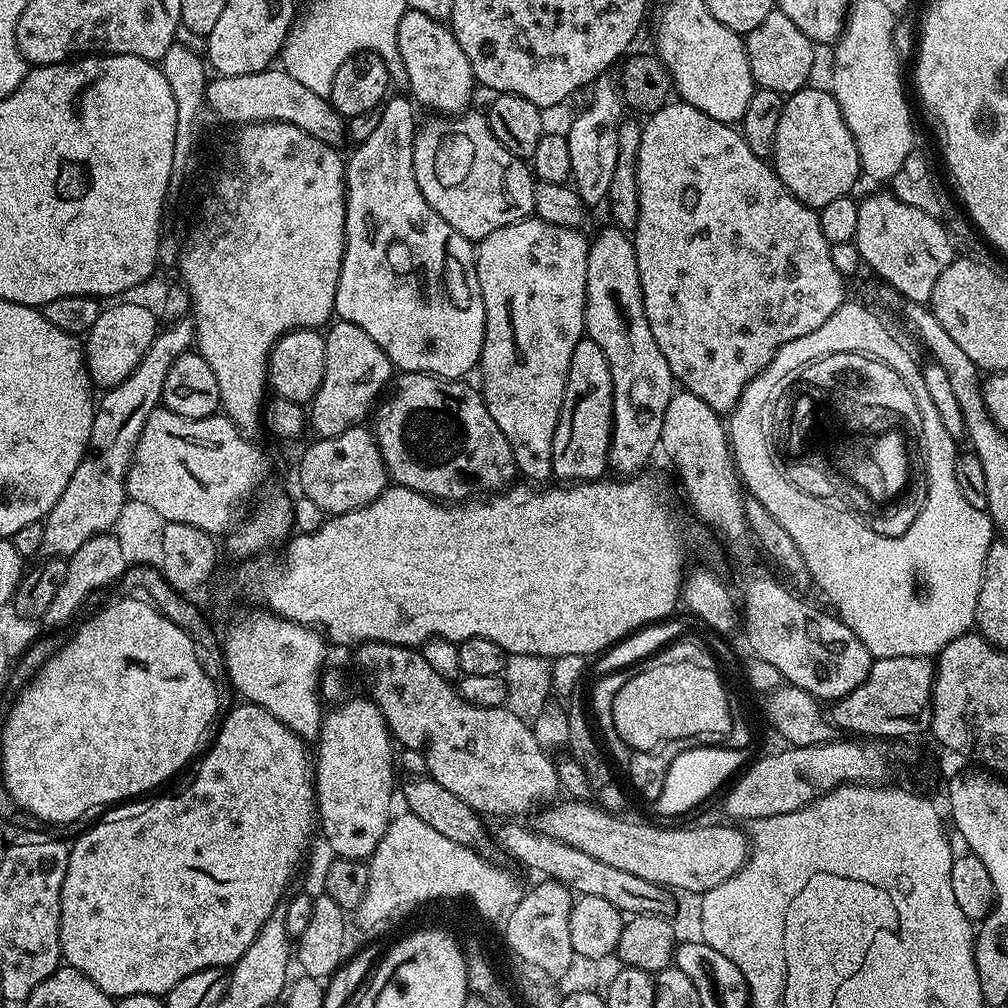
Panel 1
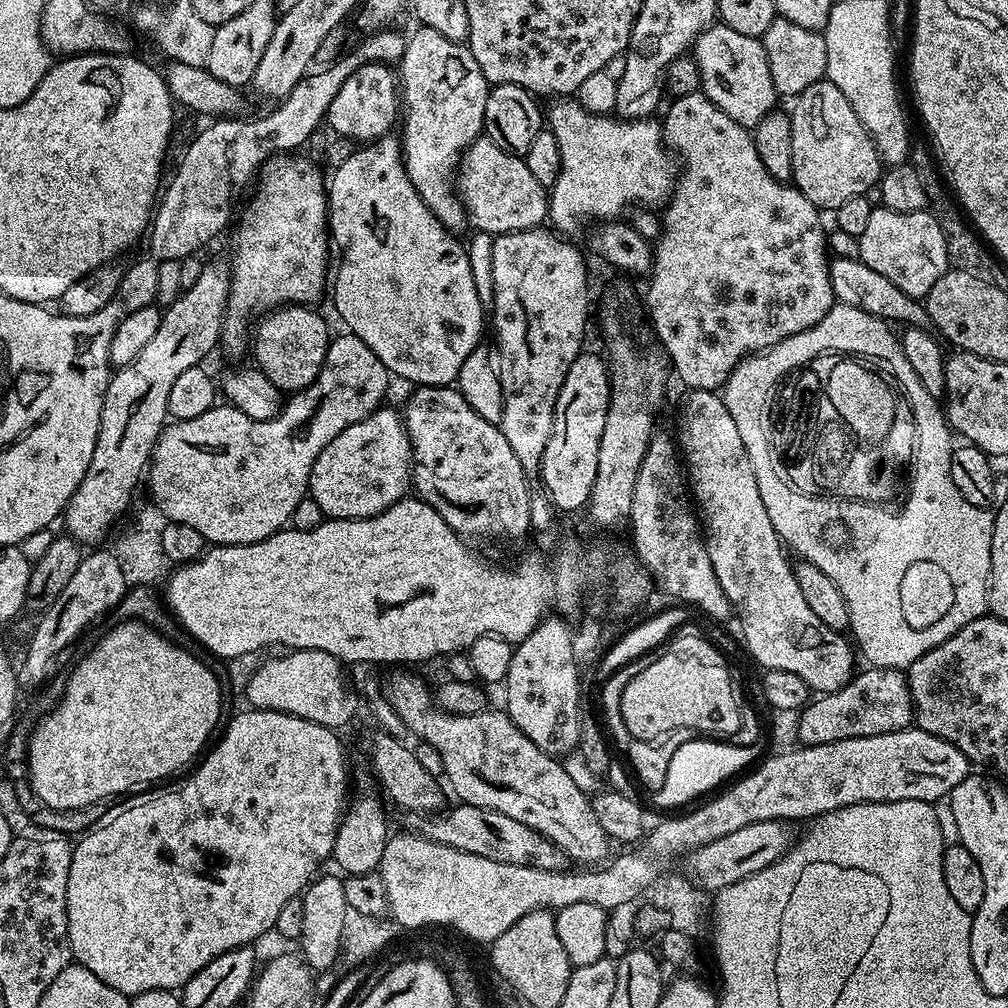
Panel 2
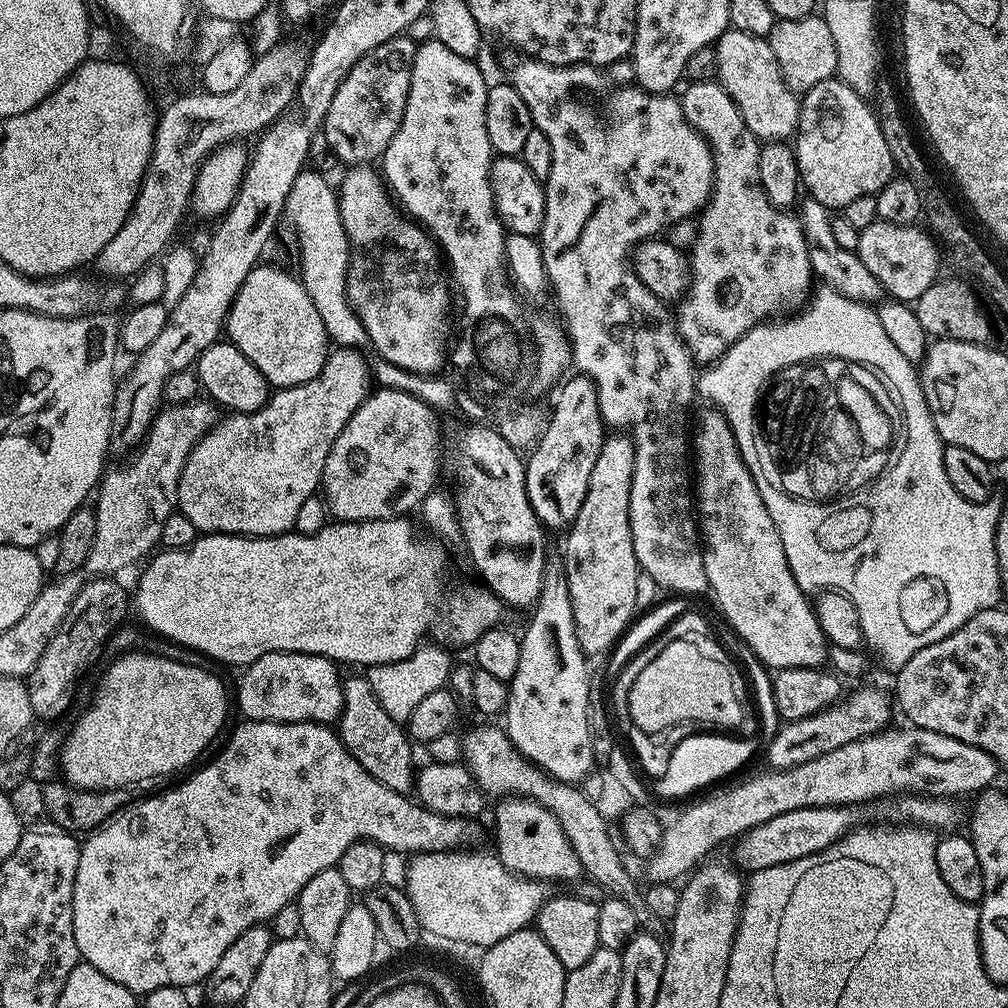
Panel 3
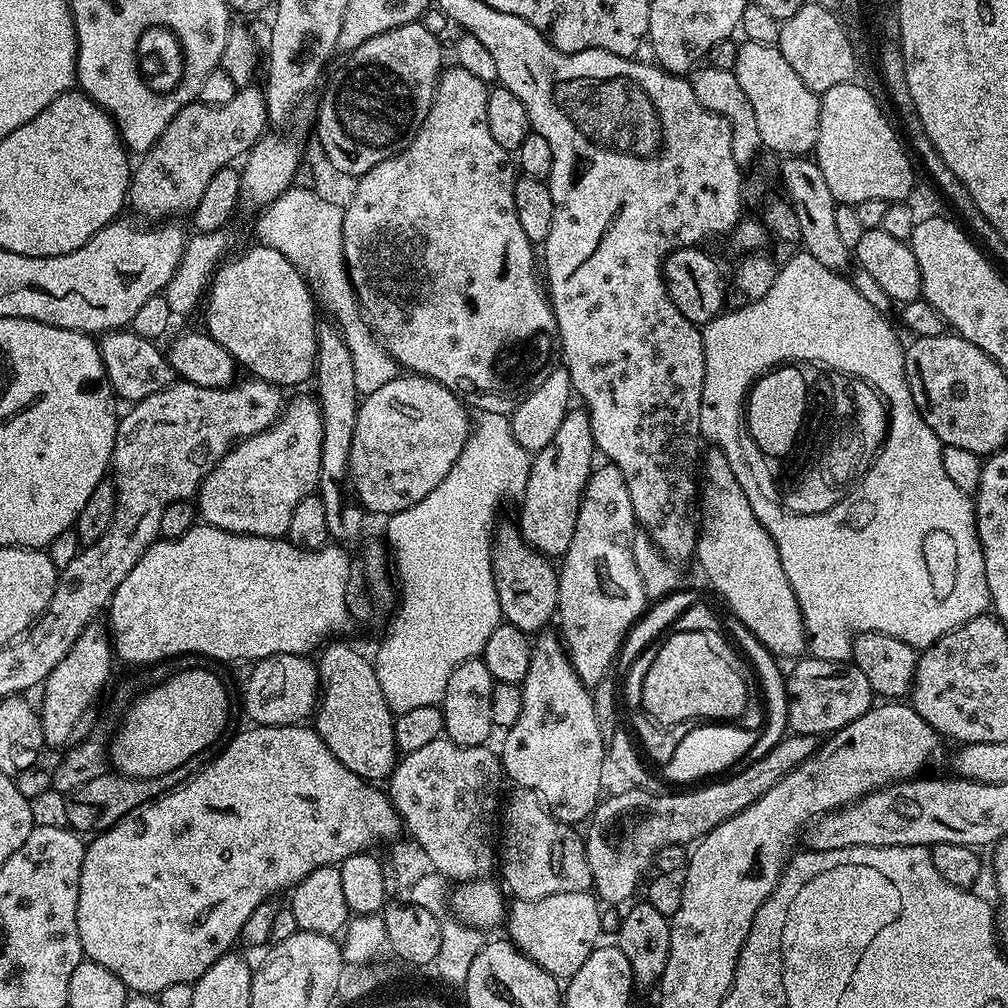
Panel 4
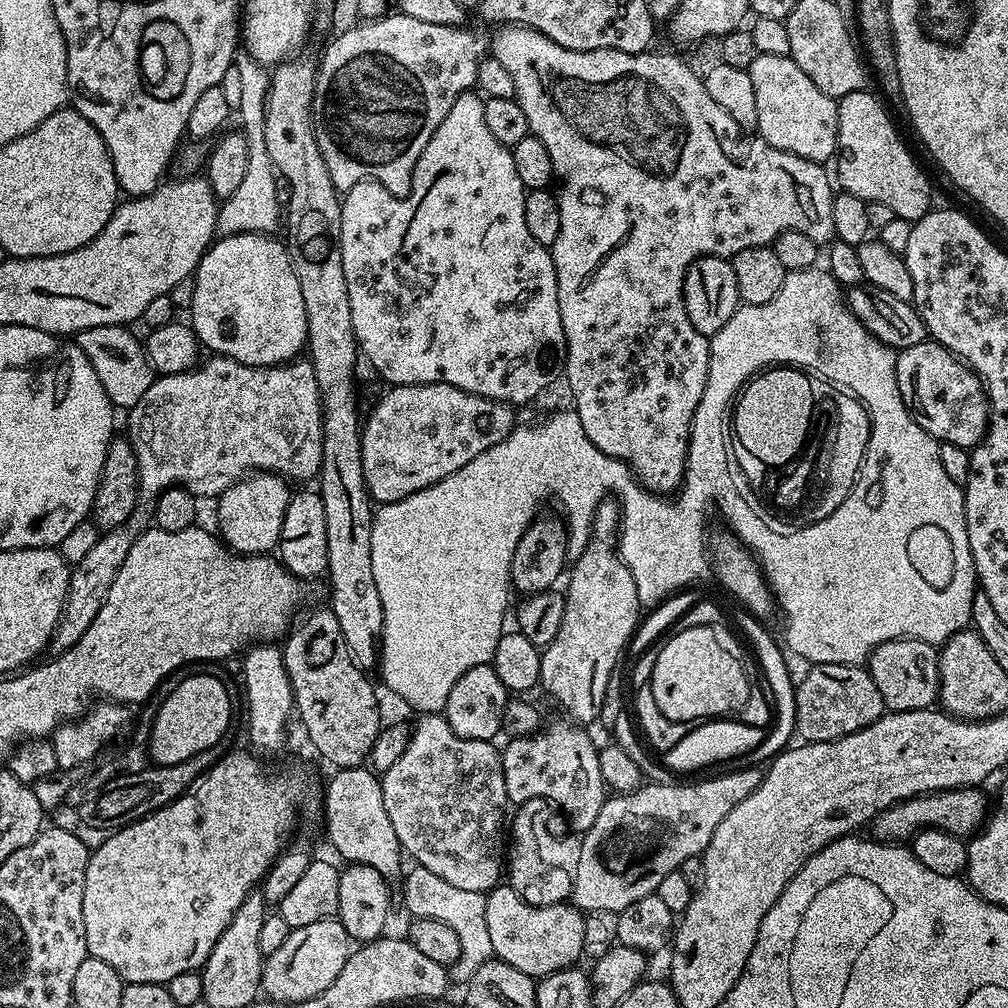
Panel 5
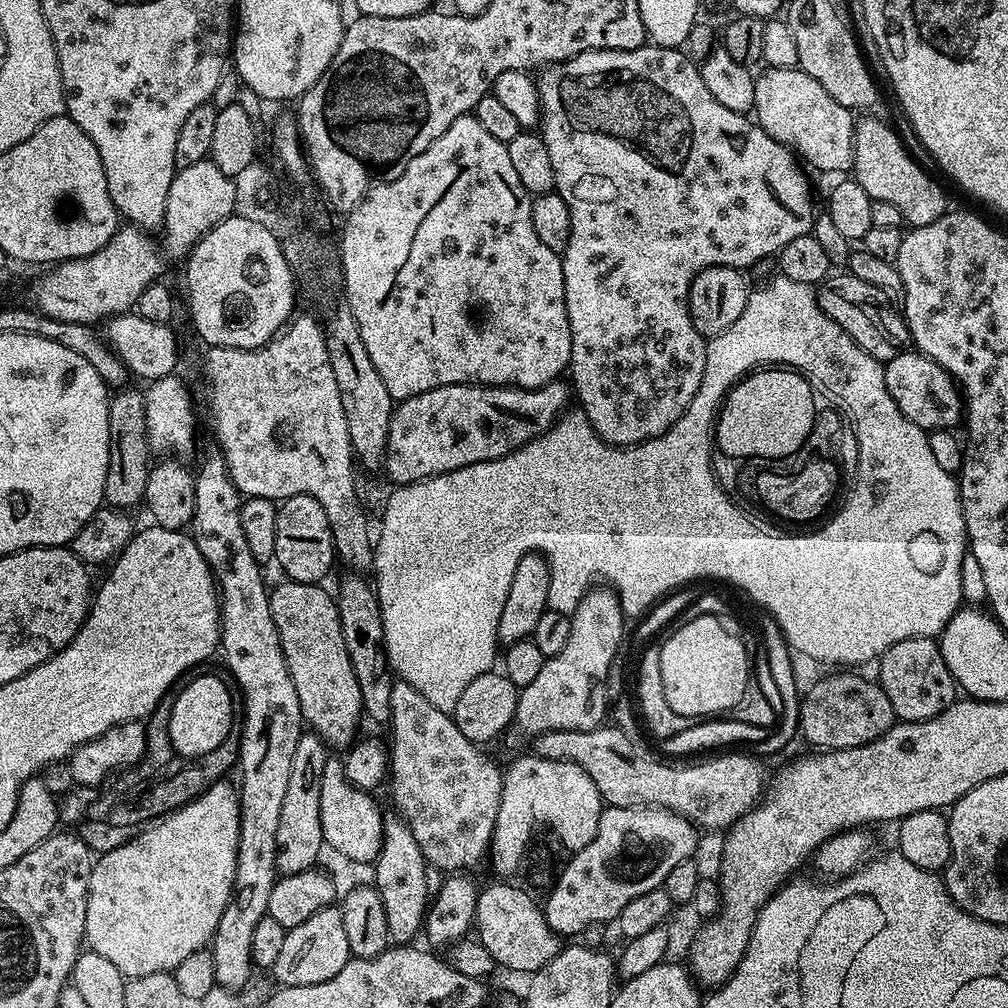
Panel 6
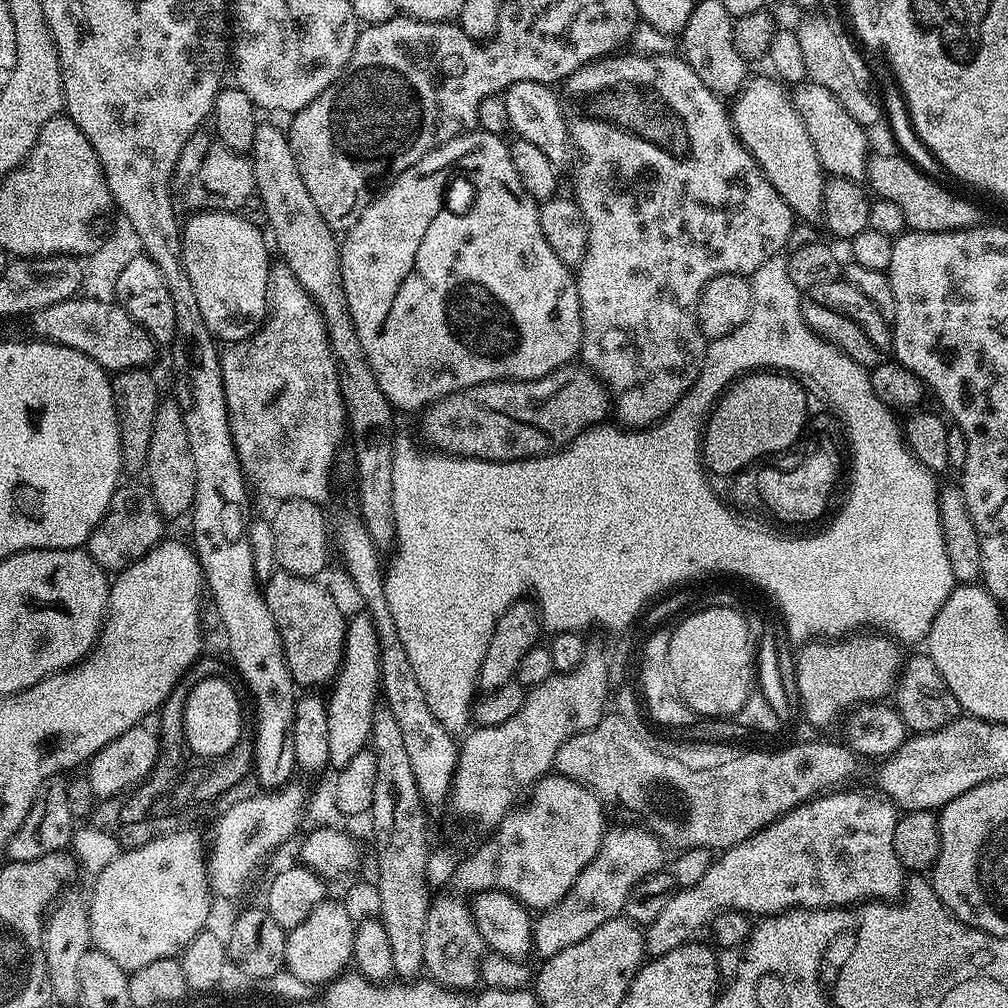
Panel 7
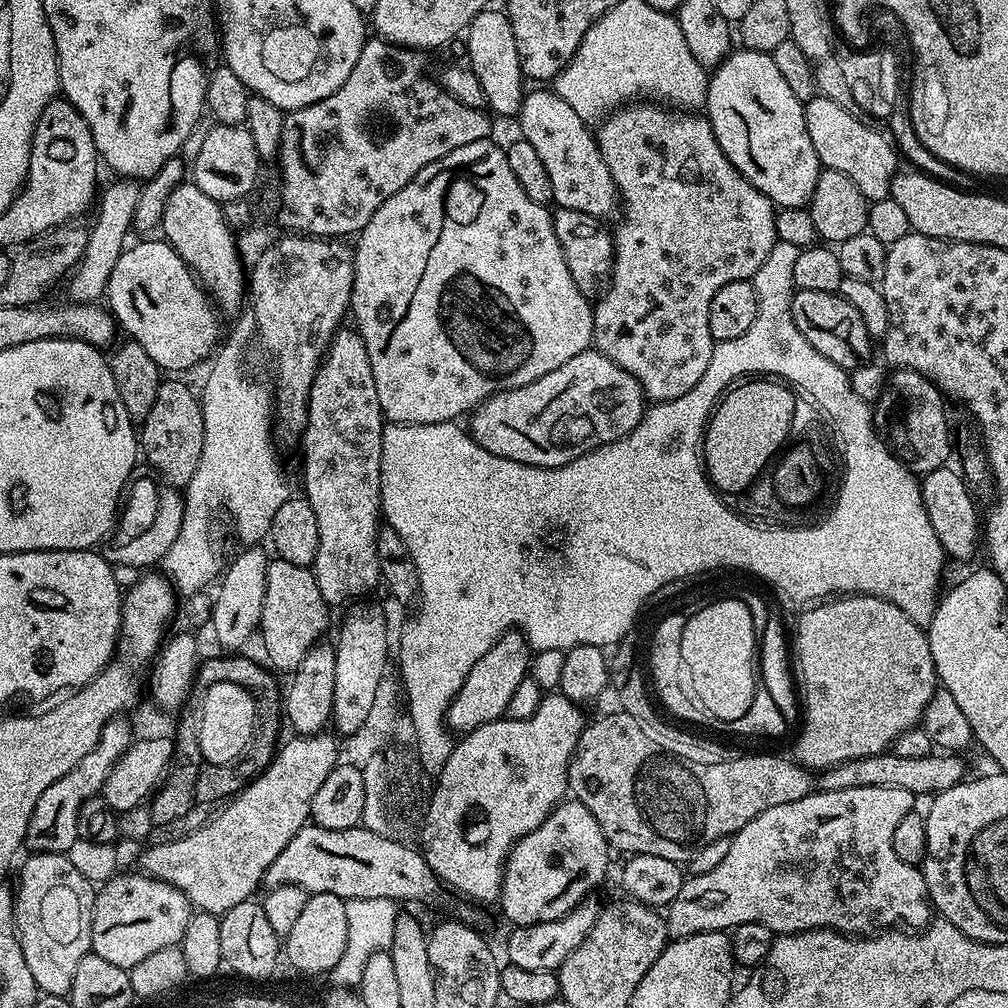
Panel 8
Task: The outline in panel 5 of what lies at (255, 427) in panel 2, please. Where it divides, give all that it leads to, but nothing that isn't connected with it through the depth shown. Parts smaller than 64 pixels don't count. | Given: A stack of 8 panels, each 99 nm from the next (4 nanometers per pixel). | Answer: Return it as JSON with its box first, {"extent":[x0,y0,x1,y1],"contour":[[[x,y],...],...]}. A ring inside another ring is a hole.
{"extent":[215,471,292,556],"contour":[[[255,471],[237,484],[231,484],[215,501],[216,520],[220,523],[219,535],[223,543],[241,556],[271,553],[280,543],[282,518],[286,518],[286,506],[292,494],[289,481],[275,472]]]}

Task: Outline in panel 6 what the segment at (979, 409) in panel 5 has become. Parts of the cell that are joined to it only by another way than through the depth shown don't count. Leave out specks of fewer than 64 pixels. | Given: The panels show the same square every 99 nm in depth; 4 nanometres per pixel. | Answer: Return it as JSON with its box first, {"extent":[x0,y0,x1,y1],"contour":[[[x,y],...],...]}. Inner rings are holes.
{"extent":[884,350,962,430],"contour":[[[906,350],[884,364],[886,390],[898,402],[898,410],[925,430],[952,430],[962,420],[962,393],[950,373],[938,362],[915,350]]]}

